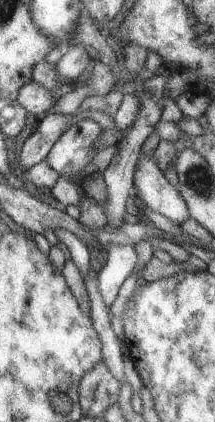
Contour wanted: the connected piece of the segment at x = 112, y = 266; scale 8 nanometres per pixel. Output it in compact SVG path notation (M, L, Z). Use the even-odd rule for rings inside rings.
M107 243L100 247L105 249L105 264L97 274L99 294L109 308L123 280L135 270L137 256L133 248L127 245Z

